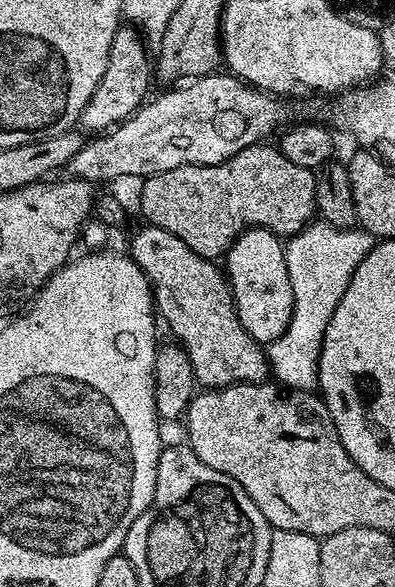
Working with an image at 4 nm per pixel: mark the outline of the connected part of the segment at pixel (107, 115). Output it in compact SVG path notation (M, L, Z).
M122 26L117 30L110 42L106 74L102 74L90 102L86 102L80 115L78 124L81 129L87 130L89 133L92 131L92 134L111 130L117 124L123 124L141 104L145 103L146 97L149 95L150 52L148 56L144 47L146 47L146 41L135 27Z

